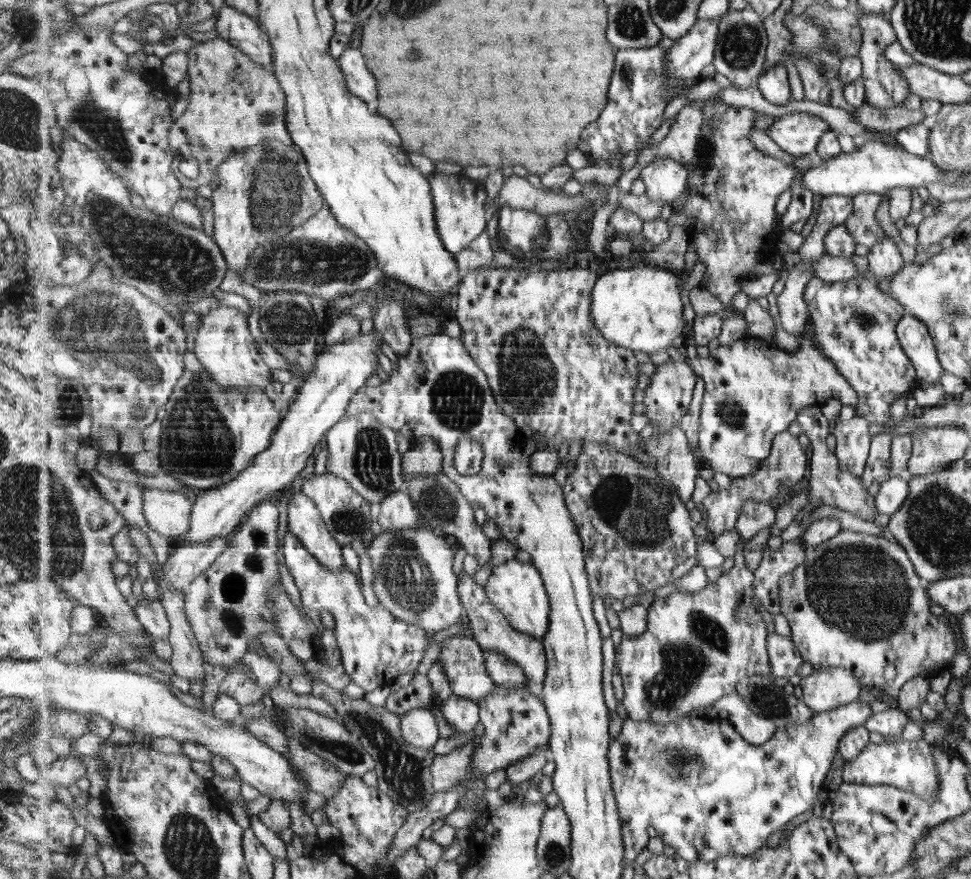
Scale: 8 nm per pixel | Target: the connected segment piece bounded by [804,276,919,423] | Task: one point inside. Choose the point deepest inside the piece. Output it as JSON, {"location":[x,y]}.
{"location":[855,321]}

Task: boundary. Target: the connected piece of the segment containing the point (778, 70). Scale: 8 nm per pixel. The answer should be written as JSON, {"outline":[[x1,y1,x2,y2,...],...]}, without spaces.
{"outline":[[783,64,764,70,757,81,763,96,769,102,777,106,785,106,789,102,791,86,789,86,787,68]]}

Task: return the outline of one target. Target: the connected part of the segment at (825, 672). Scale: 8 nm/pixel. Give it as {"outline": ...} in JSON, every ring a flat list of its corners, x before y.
{"outline":[[843,667,819,669,799,683,804,702,816,712,835,710,857,701,863,686,852,670]]}

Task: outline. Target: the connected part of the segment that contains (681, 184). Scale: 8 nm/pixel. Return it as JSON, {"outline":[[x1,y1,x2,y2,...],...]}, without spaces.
{"outline":[[655,157,640,172,645,194,662,204,672,205,688,187,690,170,683,163,669,157]]}

